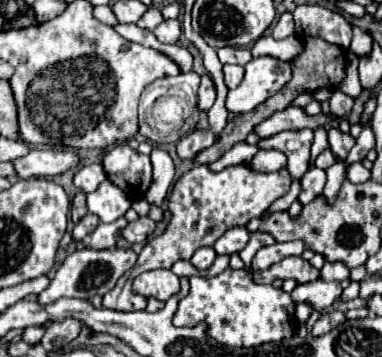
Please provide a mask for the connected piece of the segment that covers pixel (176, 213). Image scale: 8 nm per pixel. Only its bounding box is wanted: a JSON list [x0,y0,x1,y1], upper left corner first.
[103,163,291,311]

